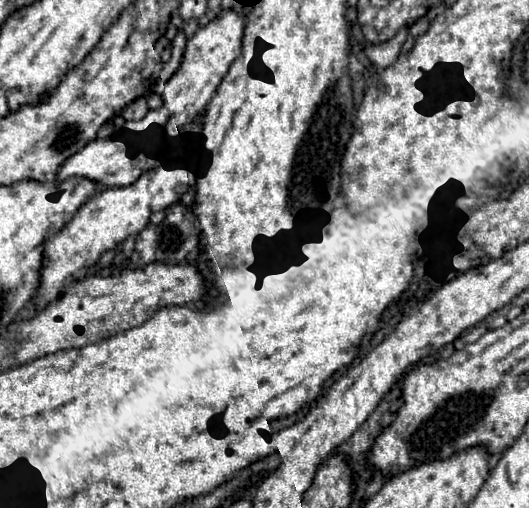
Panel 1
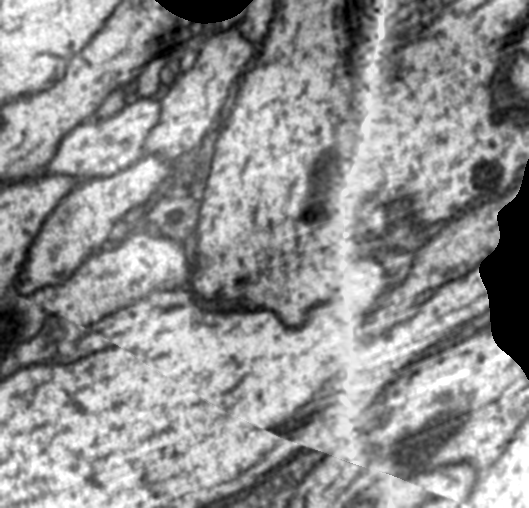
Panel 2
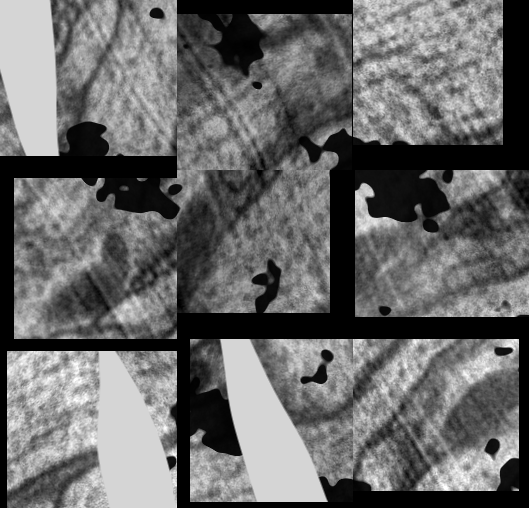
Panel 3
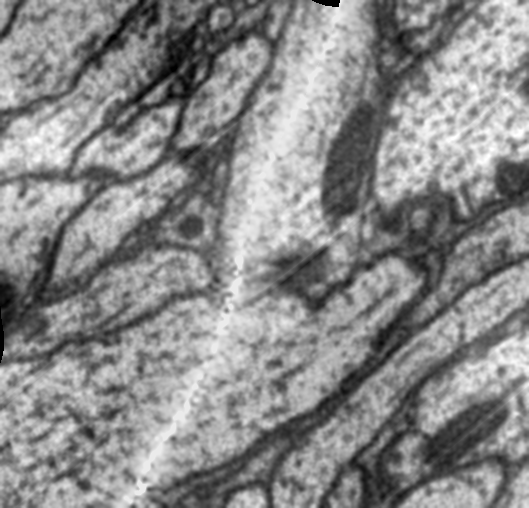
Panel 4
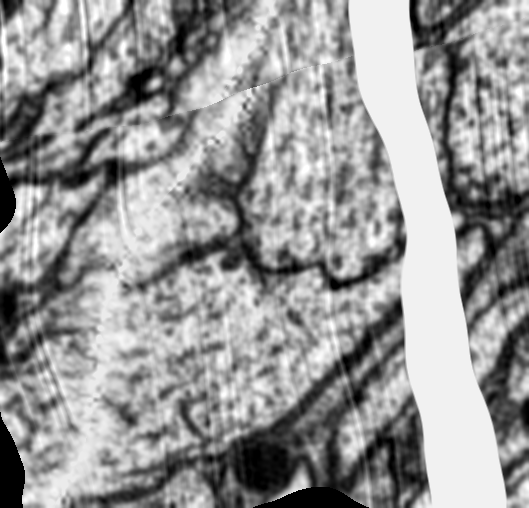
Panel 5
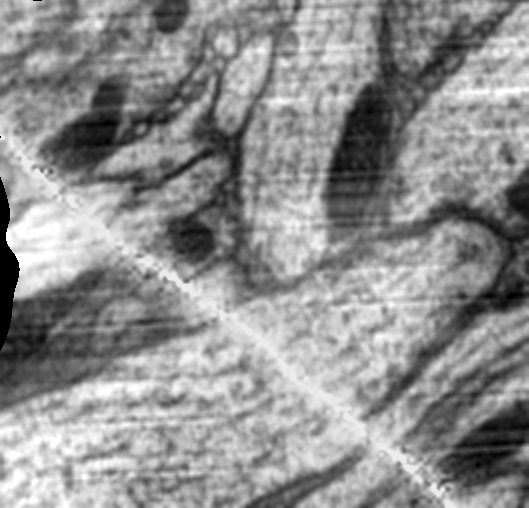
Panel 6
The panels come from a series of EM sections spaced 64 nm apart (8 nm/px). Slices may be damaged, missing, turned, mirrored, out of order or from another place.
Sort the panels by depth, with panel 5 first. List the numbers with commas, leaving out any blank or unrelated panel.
5, 2, 4, 1, 3, 6

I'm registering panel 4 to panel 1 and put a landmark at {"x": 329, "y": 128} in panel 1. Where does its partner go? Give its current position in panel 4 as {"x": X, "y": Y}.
{"x": 365, "y": 121}

